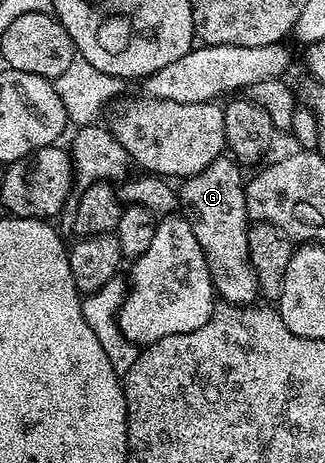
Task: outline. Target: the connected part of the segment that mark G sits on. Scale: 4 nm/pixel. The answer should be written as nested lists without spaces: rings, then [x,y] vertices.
[[[222,154],[217,160],[211,162],[205,170],[200,170],[194,176],[182,179],[179,184],[179,208],[191,230],[195,230],[195,238],[203,250],[203,258],[207,258],[207,270],[211,274],[213,291],[224,303],[249,306],[258,299],[257,279],[255,270],[249,261],[249,229],[251,221],[247,214],[245,201],[246,177],[243,175],[242,165],[228,155]]]

